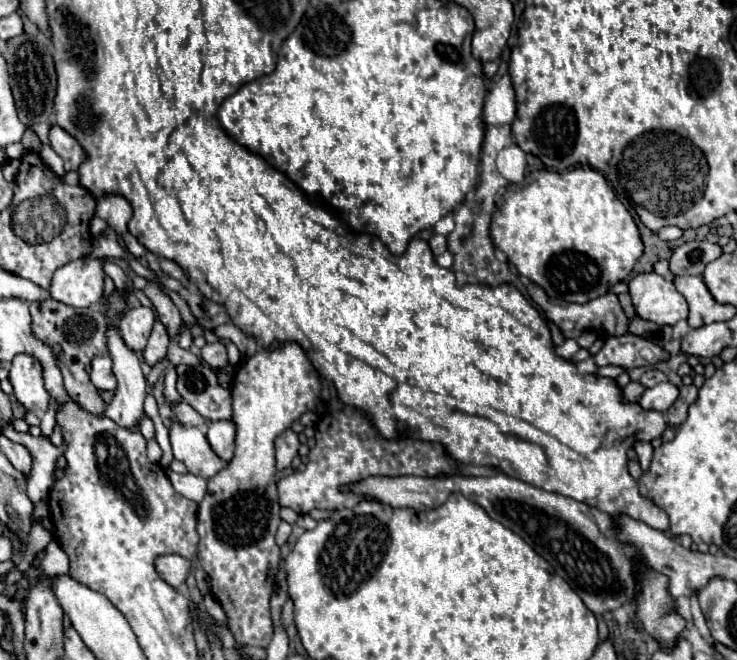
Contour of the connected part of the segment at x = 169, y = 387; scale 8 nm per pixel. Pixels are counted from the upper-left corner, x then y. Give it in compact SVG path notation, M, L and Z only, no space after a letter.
M168 367L168 371L166 371L166 379L164 379L164 393L166 393L166 399L170 401L170 403L176 403L178 399L180 399L180 395L178 395L178 391L176 391L176 371L172 369L172 367Z

